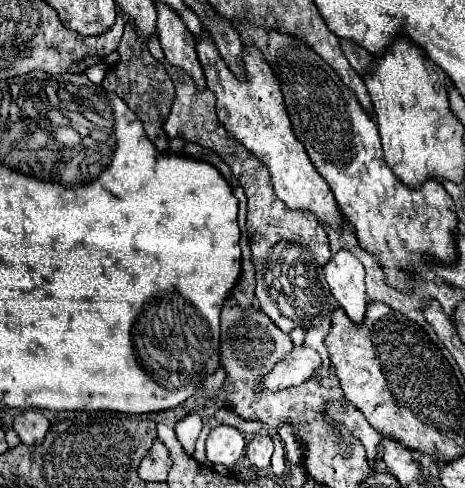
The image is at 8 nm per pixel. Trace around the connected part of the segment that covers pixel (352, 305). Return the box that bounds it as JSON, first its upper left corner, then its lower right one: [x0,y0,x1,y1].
[324,250,366,322]

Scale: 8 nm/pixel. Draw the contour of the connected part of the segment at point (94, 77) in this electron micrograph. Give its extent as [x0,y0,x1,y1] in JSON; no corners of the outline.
[86,60,108,84]

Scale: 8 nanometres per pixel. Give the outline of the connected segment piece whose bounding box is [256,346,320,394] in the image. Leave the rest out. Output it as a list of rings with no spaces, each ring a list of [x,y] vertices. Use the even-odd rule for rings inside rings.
[[[294,348],[288,356],[284,356],[266,376],[260,378],[256,392],[278,392],[290,386],[298,386],[308,380],[314,370],[320,366],[320,356],[312,348]]]

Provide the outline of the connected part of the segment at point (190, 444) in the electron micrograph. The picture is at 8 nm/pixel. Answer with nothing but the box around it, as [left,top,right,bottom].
[174,411,202,452]

